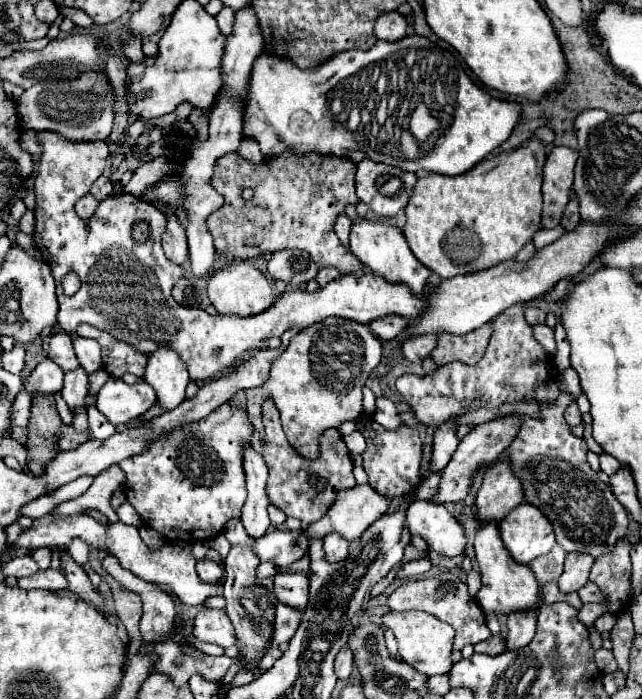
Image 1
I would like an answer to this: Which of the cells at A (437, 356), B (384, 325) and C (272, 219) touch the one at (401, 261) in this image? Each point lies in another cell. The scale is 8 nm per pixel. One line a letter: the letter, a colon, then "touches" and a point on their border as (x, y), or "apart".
A: apart
B: apart
C: touches (357, 258)

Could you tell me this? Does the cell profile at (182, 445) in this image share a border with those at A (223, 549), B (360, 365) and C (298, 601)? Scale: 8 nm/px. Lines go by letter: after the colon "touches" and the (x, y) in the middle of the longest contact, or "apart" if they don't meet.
A: touches (214, 537)
B: touches (247, 412)
C: apart

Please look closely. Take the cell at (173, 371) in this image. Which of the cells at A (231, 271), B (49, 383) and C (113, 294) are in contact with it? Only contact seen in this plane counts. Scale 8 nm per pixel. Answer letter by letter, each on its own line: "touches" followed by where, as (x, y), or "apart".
A: apart
B: apart
C: touches (178, 357)

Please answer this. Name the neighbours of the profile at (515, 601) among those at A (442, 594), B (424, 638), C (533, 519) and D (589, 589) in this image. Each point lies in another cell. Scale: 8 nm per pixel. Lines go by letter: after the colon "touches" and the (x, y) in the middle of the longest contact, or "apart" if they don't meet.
A: touches (479, 605)
B: apart
C: touches (506, 547)
D: apart

